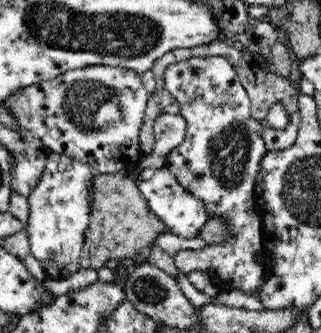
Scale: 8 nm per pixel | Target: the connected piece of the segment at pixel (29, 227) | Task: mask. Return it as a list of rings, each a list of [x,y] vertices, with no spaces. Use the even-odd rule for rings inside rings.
[[[53,151],[47,156],[45,170],[31,190],[29,218],[24,232],[30,242],[30,254],[39,260],[46,276],[56,282],[69,278],[80,268],[79,256],[90,221],[90,188],[95,175],[88,164]]]

